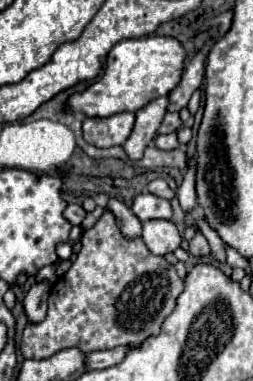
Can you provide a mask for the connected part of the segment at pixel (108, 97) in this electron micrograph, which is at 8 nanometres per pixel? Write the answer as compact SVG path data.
M144 36L134 40L120 40L108 52L108 64L102 78L98 78L88 90L74 94L68 100L70 110L80 110L86 116L112 116L118 112L138 112L148 102L168 96L180 82L184 72L186 50L172 36Z

